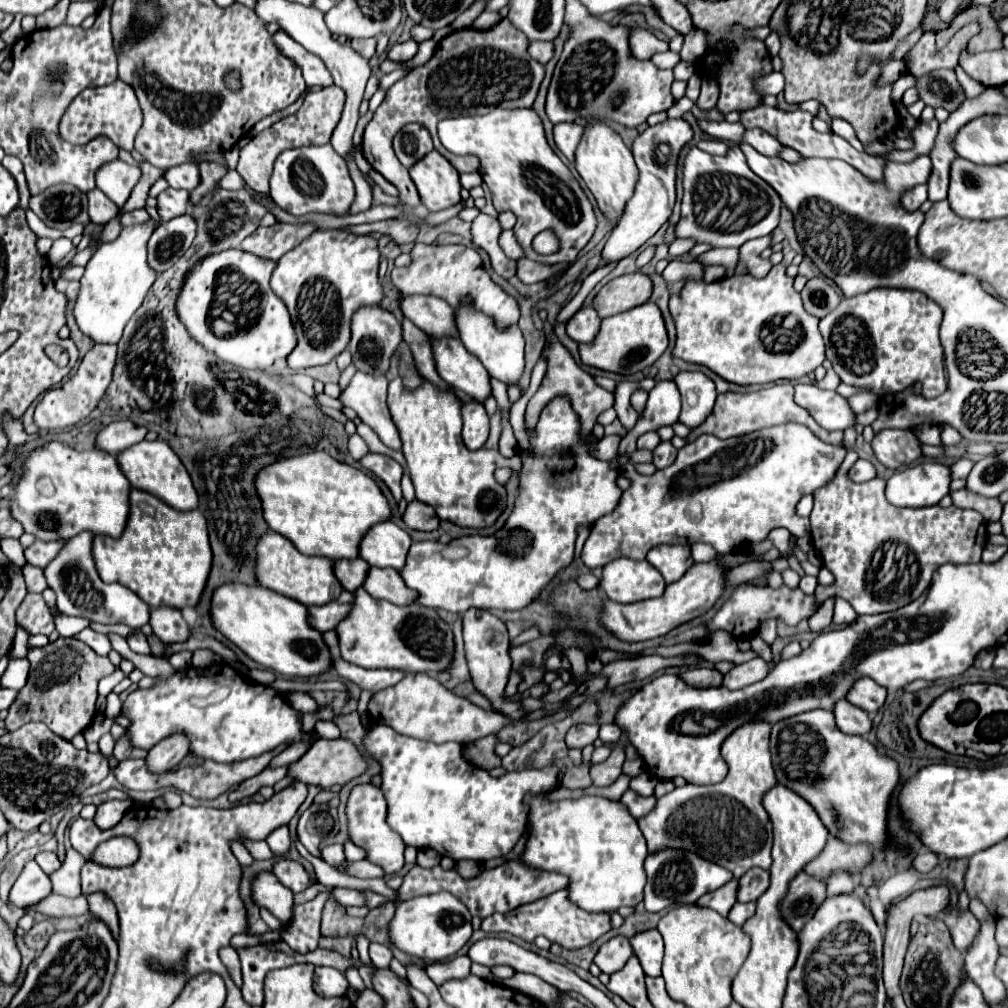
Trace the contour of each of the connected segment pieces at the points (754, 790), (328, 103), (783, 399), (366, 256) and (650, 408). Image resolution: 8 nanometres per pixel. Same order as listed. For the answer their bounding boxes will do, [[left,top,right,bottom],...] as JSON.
[[639,724,777,878],[237,86,345,194],[685,382,843,446],[271,230,383,368],[618,380,681,455]]

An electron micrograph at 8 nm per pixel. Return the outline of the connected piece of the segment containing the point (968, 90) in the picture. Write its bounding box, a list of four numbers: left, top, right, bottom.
[955,66,987,98]

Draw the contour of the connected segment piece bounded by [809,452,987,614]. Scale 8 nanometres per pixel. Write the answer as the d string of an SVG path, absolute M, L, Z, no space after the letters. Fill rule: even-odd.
M853 452L847 454L843 468L839 468L839 476L831 480L827 488L815 492L815 506L811 512L811 538L813 546L821 556L823 566L835 576L835 586L818 585L815 597L818 603L823 603L827 598L841 596L845 598L857 614L881 614L899 610L913 600L917 600L929 586L933 572L947 562L957 564L973 564L981 562L981 552L987 542L987 522L975 510L961 510L957 506L941 508L895 508L885 500L885 480L873 478L869 482L857 484L847 478L849 458Z

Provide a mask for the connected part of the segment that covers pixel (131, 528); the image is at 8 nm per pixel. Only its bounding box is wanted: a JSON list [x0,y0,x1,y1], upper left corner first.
[93,488,213,608]

